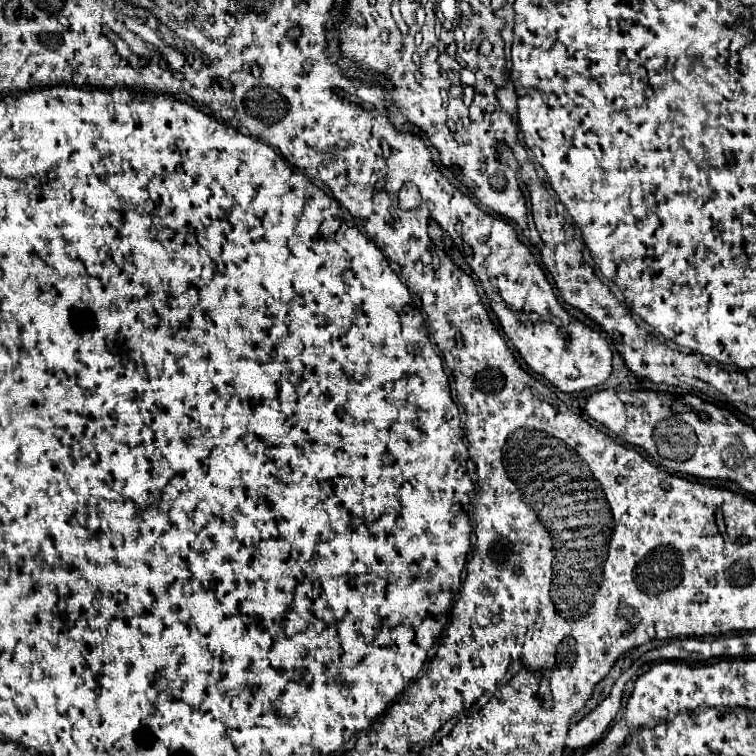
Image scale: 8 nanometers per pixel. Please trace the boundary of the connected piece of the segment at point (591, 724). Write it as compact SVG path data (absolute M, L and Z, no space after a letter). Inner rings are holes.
M642 659L636 660L615 682L607 699L601 701L599 707L593 709L589 715L585 715L575 727L571 727L569 737L565 741L567 747L575 747L575 749L587 747L601 739L601 735L607 731L607 727L613 723L617 711L620 711L622 707L625 685L644 663L645 661Z

